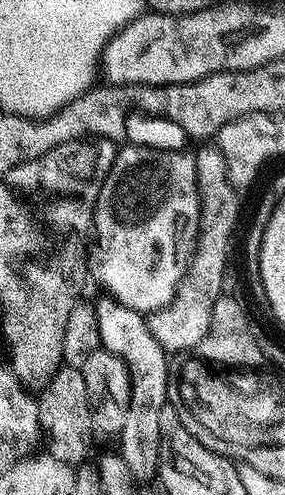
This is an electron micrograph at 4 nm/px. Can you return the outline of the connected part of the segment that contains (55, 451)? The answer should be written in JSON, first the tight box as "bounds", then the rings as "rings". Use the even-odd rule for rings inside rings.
{"bounds":[38,366,91,468],"rings":[[[78,366],[59,367],[49,384],[38,391],[39,429],[46,453],[74,468],[86,461],[91,450],[91,409],[89,392],[85,392],[85,376]]]}

